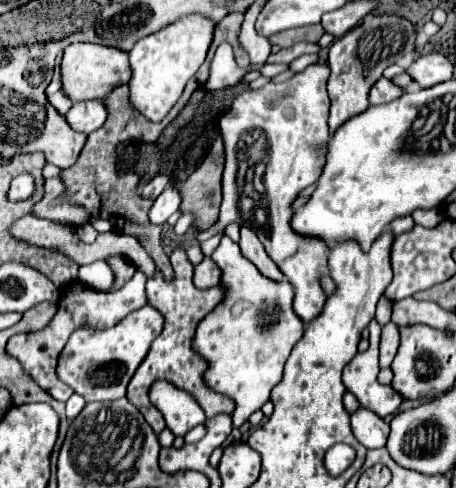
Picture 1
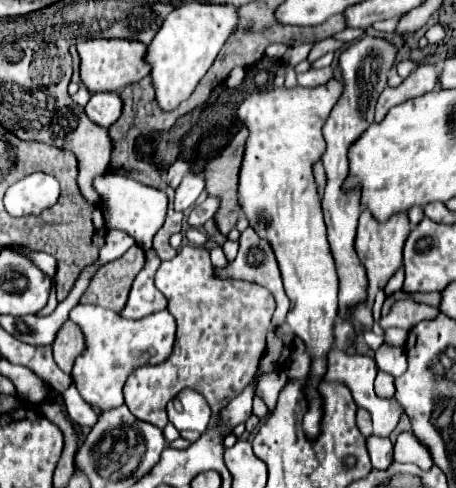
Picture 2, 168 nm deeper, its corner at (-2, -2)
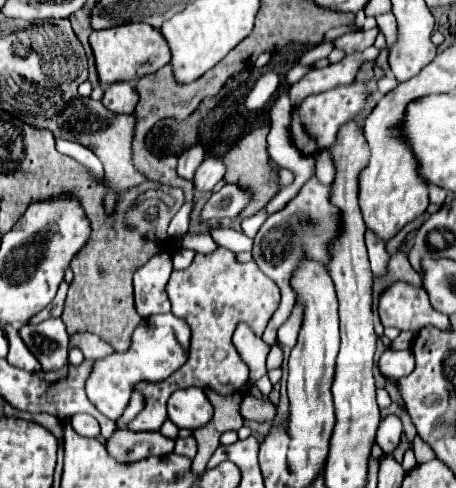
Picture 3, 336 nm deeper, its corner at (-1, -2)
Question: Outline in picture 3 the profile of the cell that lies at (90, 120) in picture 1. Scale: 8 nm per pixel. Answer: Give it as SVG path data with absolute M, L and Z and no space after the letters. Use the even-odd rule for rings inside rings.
M117 82L105 88L103 94L103 106L109 112L119 112L119 114L131 114L135 104L137 104L137 94L133 84L129 82Z

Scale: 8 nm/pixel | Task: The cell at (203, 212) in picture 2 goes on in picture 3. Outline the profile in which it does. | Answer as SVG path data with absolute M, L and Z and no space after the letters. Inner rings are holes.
M225 184L221 190L213 192L213 196L203 206L199 224L205 224L209 220L237 218L237 212L241 212L241 208L245 208L247 202L249 202L249 192L241 192L241 188L233 184Z

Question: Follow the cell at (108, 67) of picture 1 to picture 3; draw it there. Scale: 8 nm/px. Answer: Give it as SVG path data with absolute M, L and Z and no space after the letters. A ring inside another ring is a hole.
M141 22L91 32L89 44L95 56L101 86L109 86L113 82L137 82L139 78L157 72L169 62L169 46L165 44L165 38L159 34L159 30Z

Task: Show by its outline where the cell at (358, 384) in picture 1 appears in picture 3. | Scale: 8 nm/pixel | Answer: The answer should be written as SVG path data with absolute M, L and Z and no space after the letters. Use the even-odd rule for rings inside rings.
M395 414L383 416L377 428L377 444L381 446L383 452L393 452L393 448L399 444L401 434L403 434L403 426L399 416Z

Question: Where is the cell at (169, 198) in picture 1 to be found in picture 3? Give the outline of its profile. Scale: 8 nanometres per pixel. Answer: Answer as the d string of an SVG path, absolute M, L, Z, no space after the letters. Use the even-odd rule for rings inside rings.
M209 156L197 168L197 172L193 176L193 188L199 192L207 192L221 180L223 174L225 174L225 166L221 164L221 160Z

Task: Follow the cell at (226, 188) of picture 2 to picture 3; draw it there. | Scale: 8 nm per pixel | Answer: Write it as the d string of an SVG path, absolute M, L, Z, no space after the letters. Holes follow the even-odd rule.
M261 126L261 128L257 128L257 130L251 130L245 138L239 140L239 144L235 144L235 146L221 158L223 164L225 164L225 168L227 168L227 172L225 172L225 176L223 176L223 182L225 182L225 184L237 184L239 188L251 192L251 202L249 202L247 208L239 214L239 220L245 220L245 218L257 214L257 212L269 202L269 198L279 192L279 188L277 188L277 176L273 176L273 174L269 172L269 166L265 164L265 160L267 160L267 156L269 156L269 154L267 154L267 144L265 144L267 132L269 132L267 126Z

